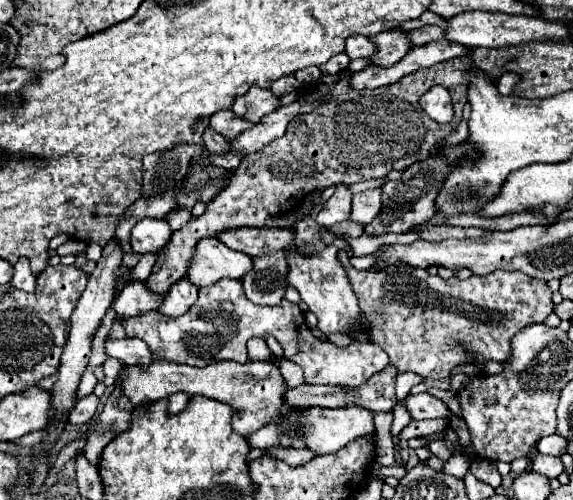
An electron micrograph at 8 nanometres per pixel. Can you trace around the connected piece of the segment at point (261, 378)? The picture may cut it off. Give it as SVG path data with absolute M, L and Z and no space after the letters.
M154 360L150 366L126 366L122 374L116 376L116 382L120 384L120 390L124 396L130 398L134 406L156 402L162 398L168 398L170 394L186 392L192 396L206 396L214 398L218 402L224 402L232 406L232 428L236 434L250 436L260 426L272 424L282 414L282 396L286 390L286 384L282 382L282 374L274 362L248 362L248 364L236 364L236 362L218 362L206 368L192 368L182 366L168 360Z

